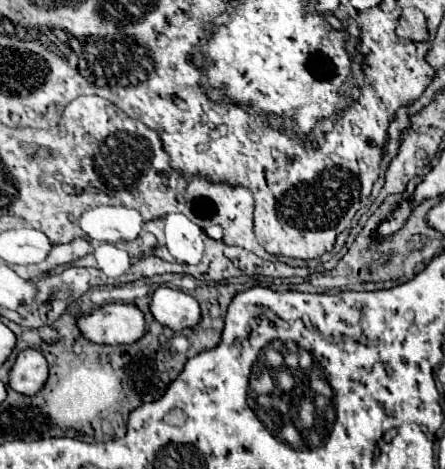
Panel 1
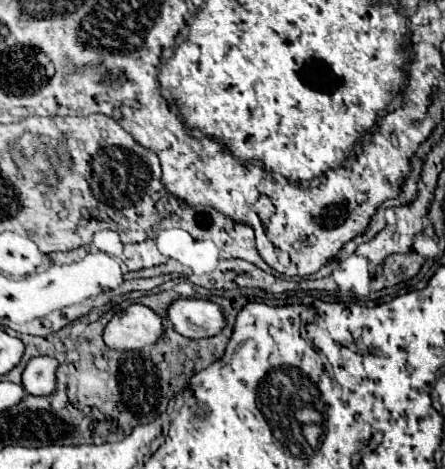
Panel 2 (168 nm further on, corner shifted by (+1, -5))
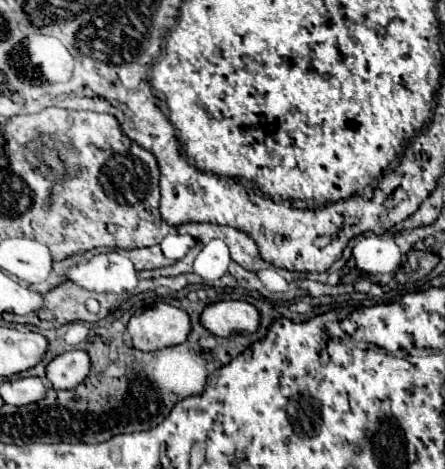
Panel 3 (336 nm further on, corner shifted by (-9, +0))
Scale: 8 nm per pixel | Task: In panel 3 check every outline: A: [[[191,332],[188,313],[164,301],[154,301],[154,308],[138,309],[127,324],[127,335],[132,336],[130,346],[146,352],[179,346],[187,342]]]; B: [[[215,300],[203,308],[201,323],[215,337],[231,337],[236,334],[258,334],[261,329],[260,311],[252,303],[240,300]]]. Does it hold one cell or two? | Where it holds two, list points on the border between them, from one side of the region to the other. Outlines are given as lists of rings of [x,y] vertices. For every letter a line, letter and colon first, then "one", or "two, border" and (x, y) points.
A: one
B: one

